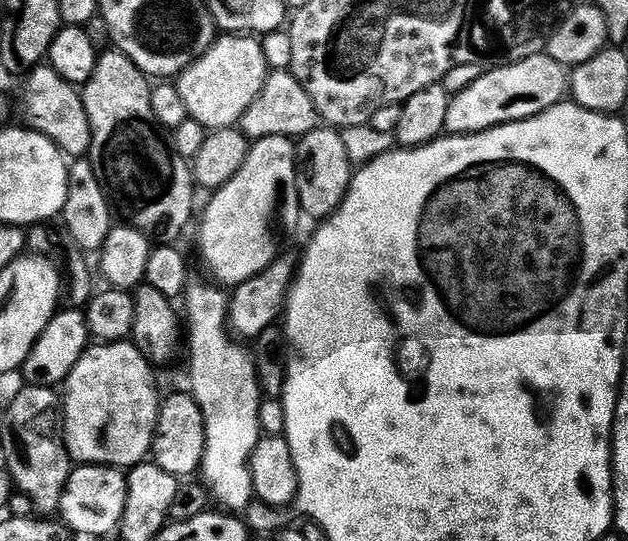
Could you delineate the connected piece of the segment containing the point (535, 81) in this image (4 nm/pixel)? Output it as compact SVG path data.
M545 52L535 57L525 57L522 61L511 61L490 67L483 72L472 87L453 94L450 98L448 115L446 116L445 132L450 135L465 135L468 133L482 133L485 129L494 129L497 125L508 125L511 121L527 121L530 117L548 111L554 105L563 104L568 93L568 73L556 59L547 57Z

